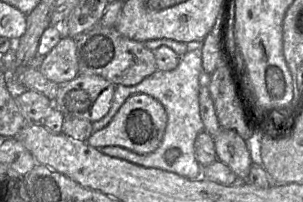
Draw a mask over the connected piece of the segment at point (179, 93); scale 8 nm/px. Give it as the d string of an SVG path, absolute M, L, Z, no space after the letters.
M171 39L147 40L143 44L152 51L160 46L169 47L180 56L178 66L170 71L157 69L134 86L116 85L109 111L100 120L92 123L92 130L94 132L104 128L130 95L144 93L158 100L166 111L167 124L163 138L155 151L145 155L137 154L119 146L104 146L98 149L108 156L123 159L146 168L158 168L188 179L200 179L203 167L197 162L194 152L195 139L200 132L204 131L199 108L200 77L203 72L200 47L199 45L189 45Z

